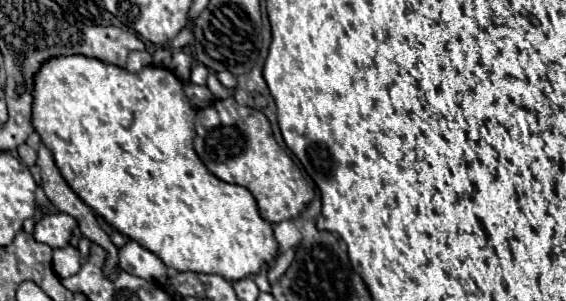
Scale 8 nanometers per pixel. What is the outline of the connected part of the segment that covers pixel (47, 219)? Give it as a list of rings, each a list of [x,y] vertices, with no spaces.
[[[49,214],[35,224],[35,238],[51,248],[65,248],[71,240],[75,220],[67,214]]]

